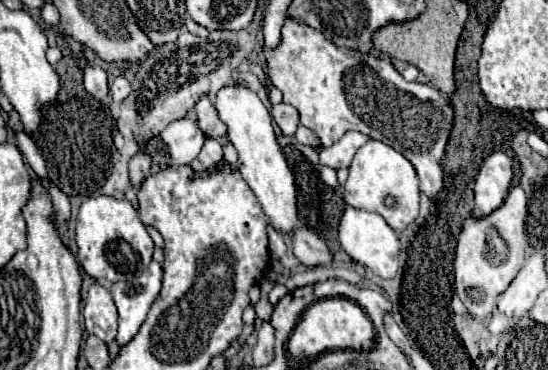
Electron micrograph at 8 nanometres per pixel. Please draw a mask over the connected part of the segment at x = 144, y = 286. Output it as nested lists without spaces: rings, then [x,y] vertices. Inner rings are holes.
[[[156,260],[142,272],[142,276],[134,282],[116,282],[110,292],[118,308],[118,346],[128,344],[136,334],[146,314],[156,300],[162,286],[162,268]]]

